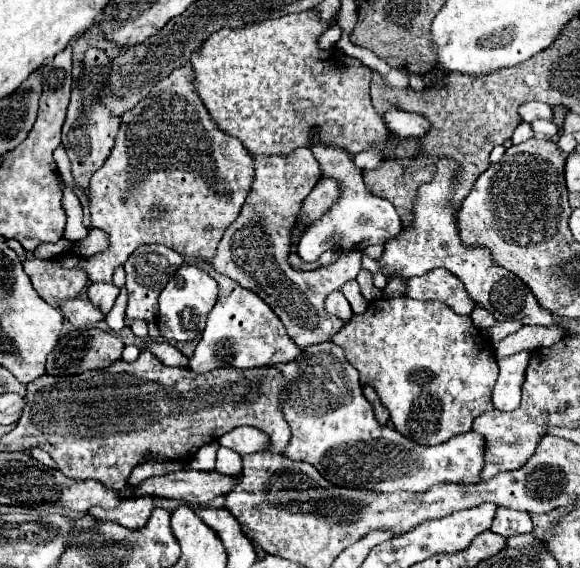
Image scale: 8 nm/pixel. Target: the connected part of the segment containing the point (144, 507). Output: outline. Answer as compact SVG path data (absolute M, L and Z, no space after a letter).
M130 487L120 491L122 503L114 509L103 509L94 506L88 511L99 521L114 521L124 527L144 527L154 511L154 497L152 495L134 495Z

